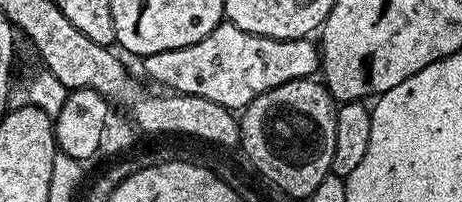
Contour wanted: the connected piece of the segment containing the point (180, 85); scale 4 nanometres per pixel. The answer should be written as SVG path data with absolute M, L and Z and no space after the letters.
M222 22L206 34L198 42L190 46L182 46L178 50L162 50L158 54L143 57L144 72L156 84L165 84L165 89L182 96L210 98L210 102L218 102L218 106L233 110L242 110L255 96L270 90L274 86L282 86L291 80L307 80L318 72L318 48L311 39L275 40L258 34L250 34L246 30L238 30L238 26Z

